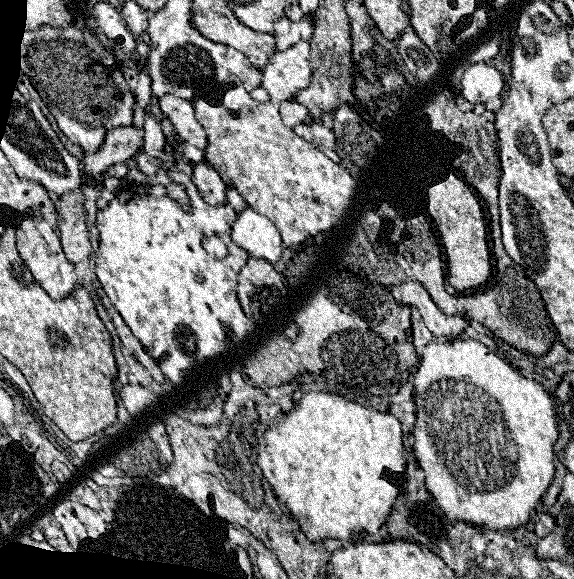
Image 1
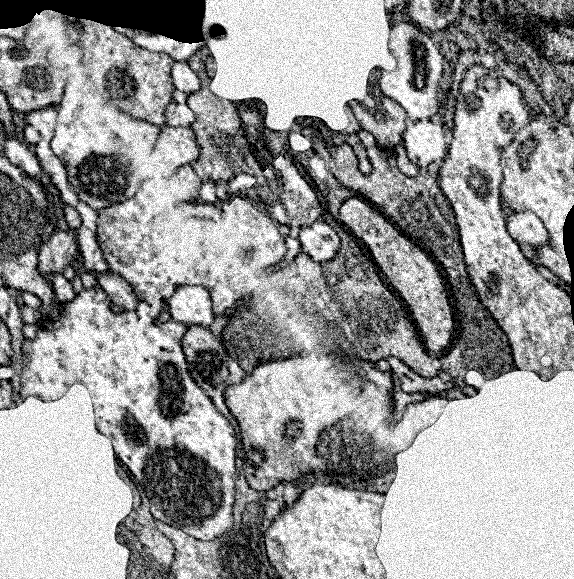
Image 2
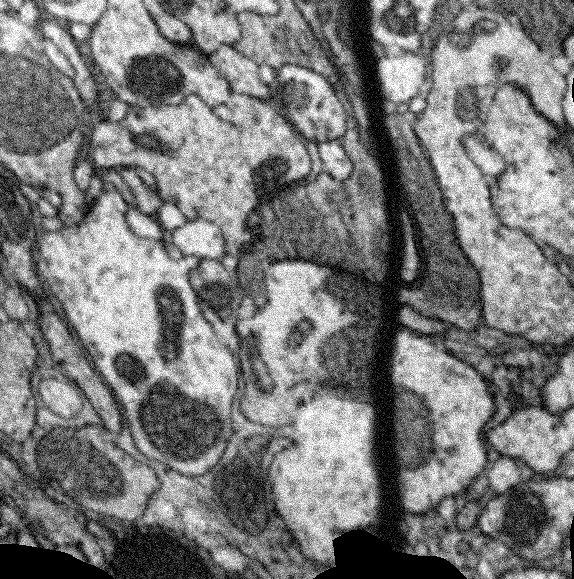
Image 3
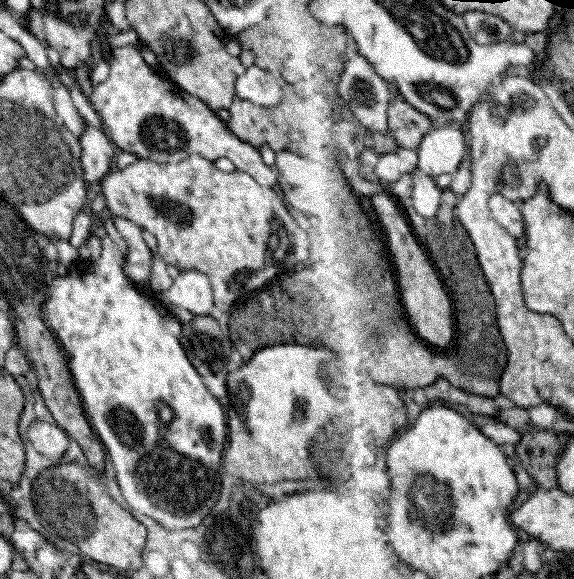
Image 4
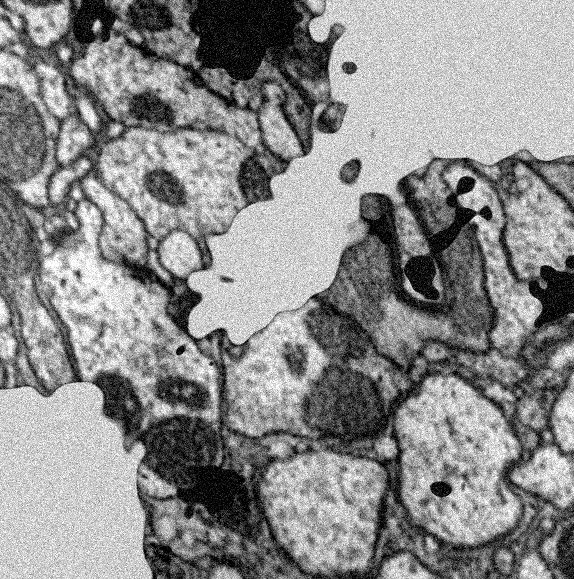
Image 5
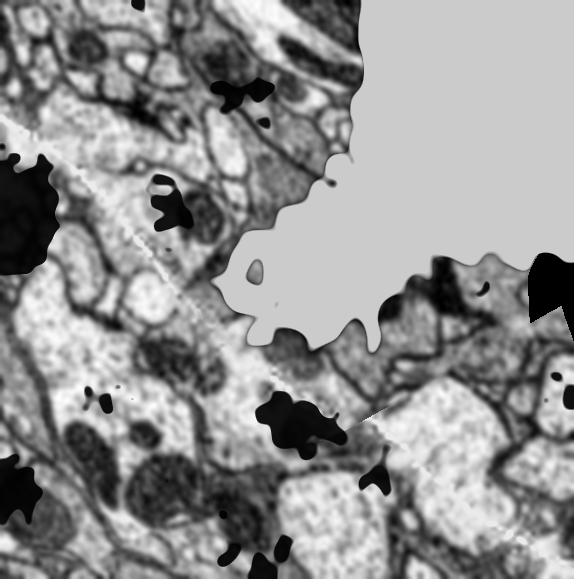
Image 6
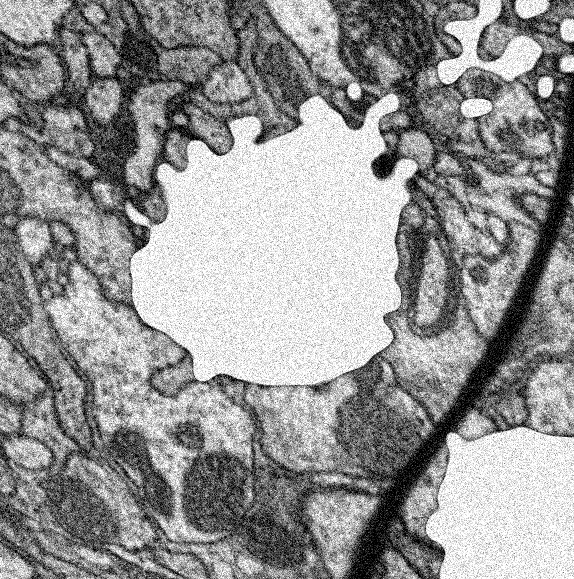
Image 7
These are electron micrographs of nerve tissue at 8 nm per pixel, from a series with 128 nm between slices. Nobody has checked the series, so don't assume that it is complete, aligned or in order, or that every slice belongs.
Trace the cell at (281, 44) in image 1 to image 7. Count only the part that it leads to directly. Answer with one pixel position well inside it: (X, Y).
(228, 84)

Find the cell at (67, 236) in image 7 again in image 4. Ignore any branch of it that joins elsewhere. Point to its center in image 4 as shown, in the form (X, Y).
(97, 152)

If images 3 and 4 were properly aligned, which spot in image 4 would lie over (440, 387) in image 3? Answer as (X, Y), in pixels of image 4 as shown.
(477, 462)

